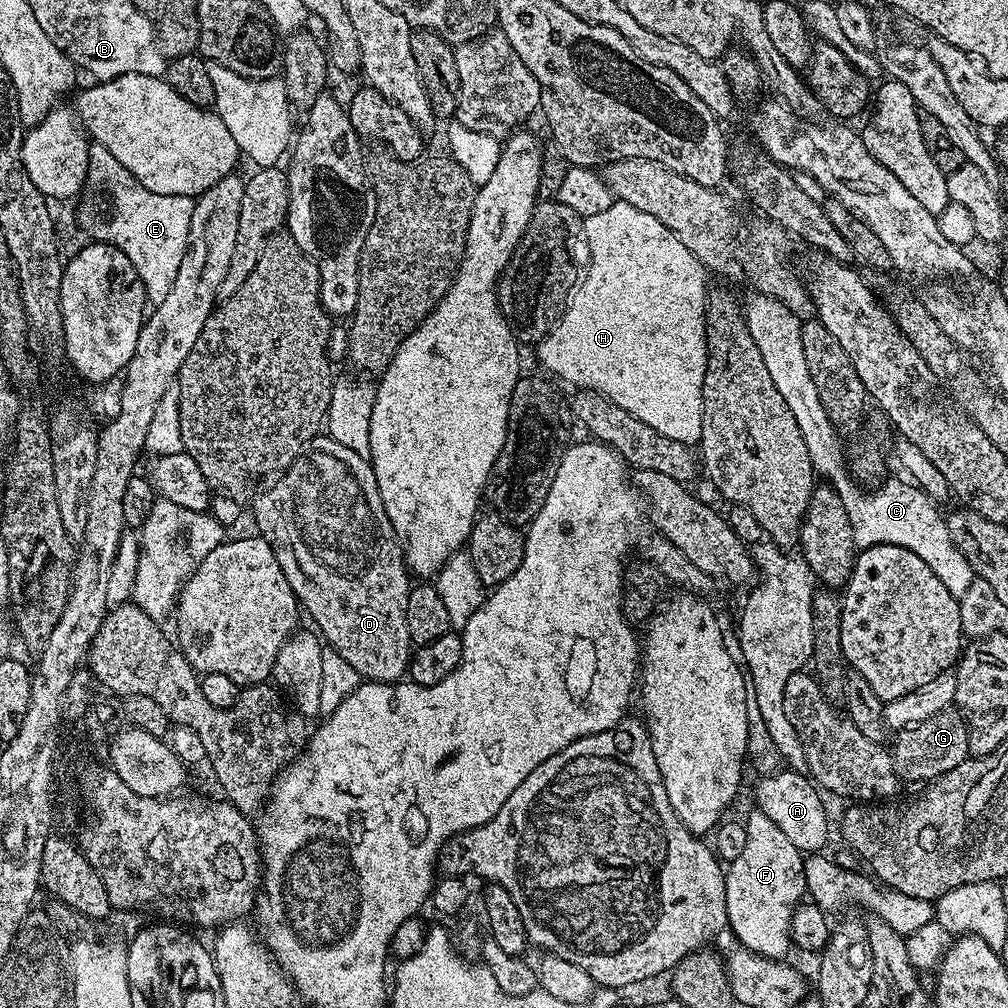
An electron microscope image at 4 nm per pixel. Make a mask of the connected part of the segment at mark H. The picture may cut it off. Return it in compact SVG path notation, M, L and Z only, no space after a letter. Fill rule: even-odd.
M613 202L608 208L604 208L600 213L596 213L595 219L588 224L588 237L591 237L592 252L595 252L595 263L592 264L592 272L588 277L588 283L580 289L576 300L573 300L572 308L568 309L566 314L562 314L560 320L553 324L548 335L540 341L538 351L540 351L540 364L545 368L545 373L553 372L560 380L565 380L576 390L587 390L590 392L601 392L610 402L622 406L634 418L646 422L646 426L654 426L658 434L666 438L674 438L678 442L689 446L699 445L700 435L702 434L702 382L706 374L706 362L708 361L708 346L704 343L704 301L706 299L706 283L704 284L704 275L706 269L700 263L699 258L675 236L668 236L670 229L658 218L648 220L648 211L643 212L634 206L621 202Z

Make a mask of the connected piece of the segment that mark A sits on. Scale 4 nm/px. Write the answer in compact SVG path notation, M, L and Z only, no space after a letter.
M778 770L759 777L754 792L755 807L766 814L801 853L817 853L823 849L821 847L828 838L828 818L820 798L821 793L805 773L796 770L784 771Z

